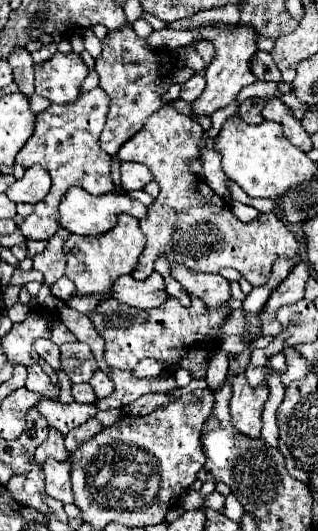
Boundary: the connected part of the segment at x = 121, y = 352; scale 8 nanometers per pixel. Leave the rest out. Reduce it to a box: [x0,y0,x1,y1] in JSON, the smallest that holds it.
[90,298,228,378]

